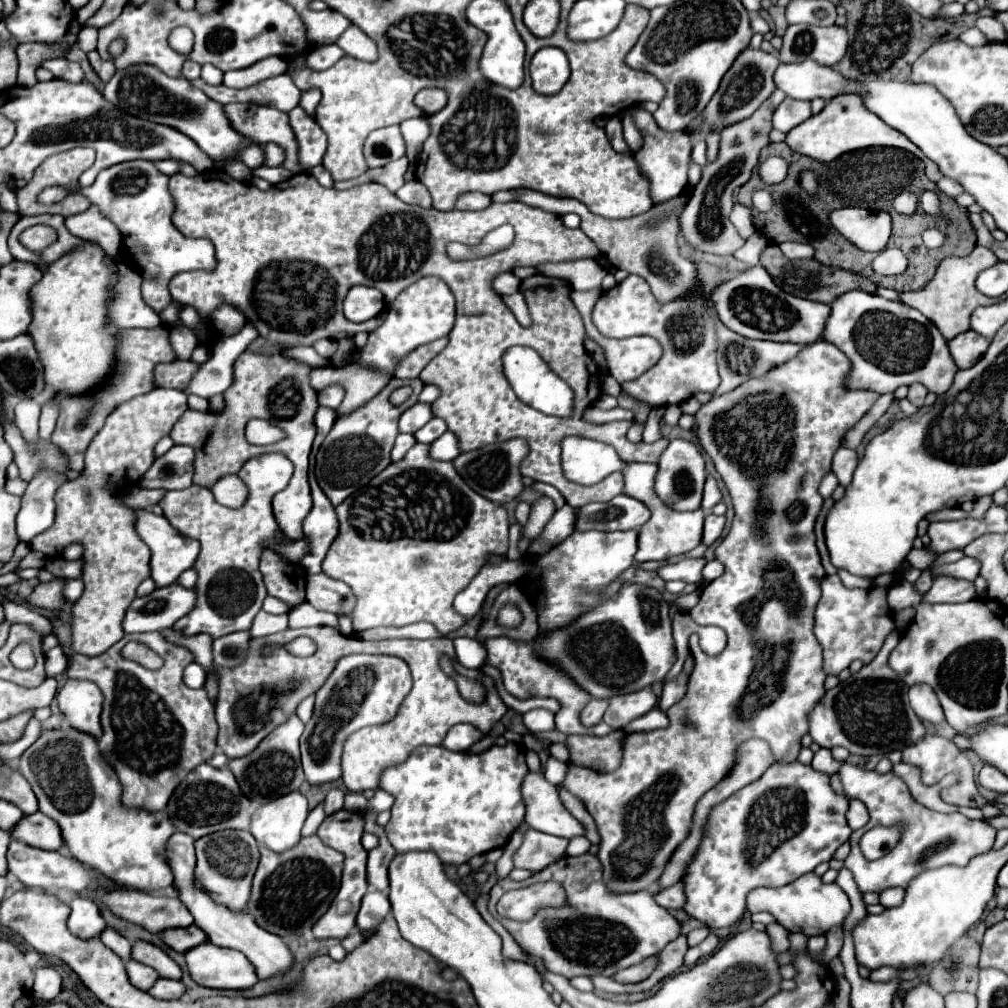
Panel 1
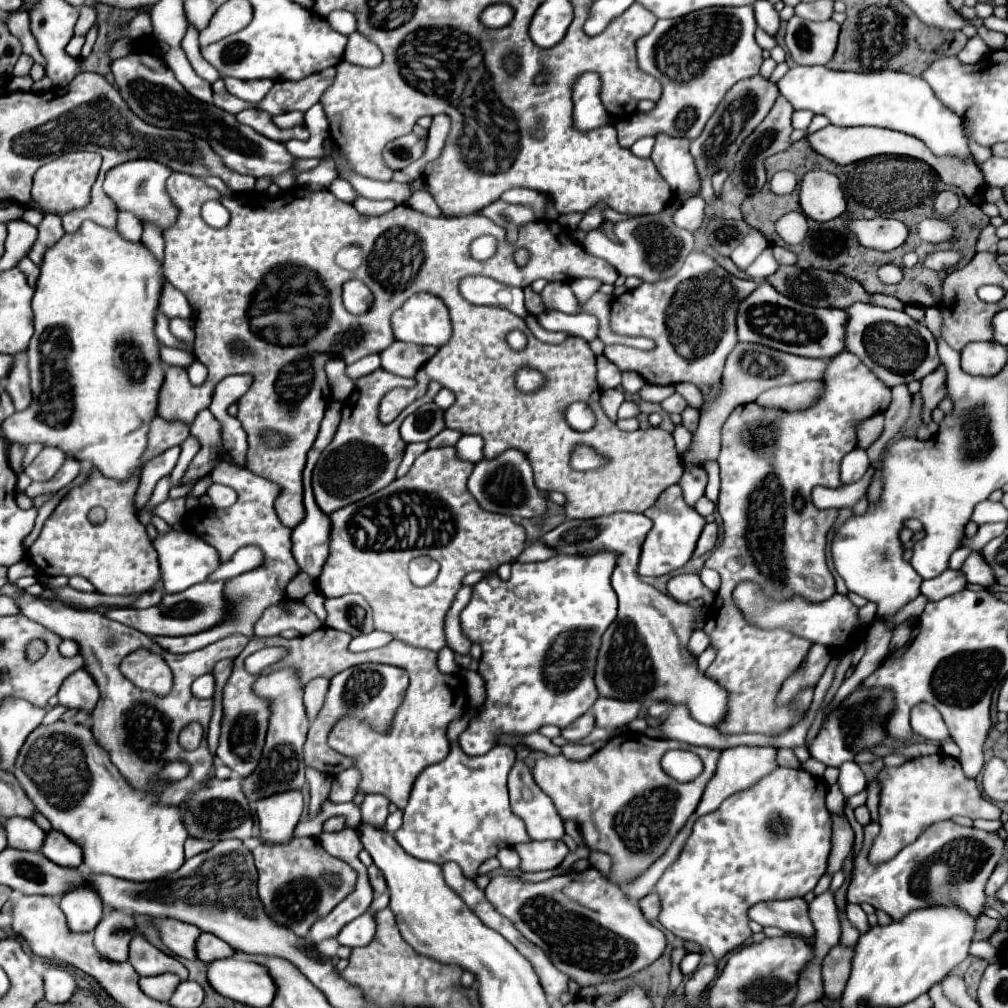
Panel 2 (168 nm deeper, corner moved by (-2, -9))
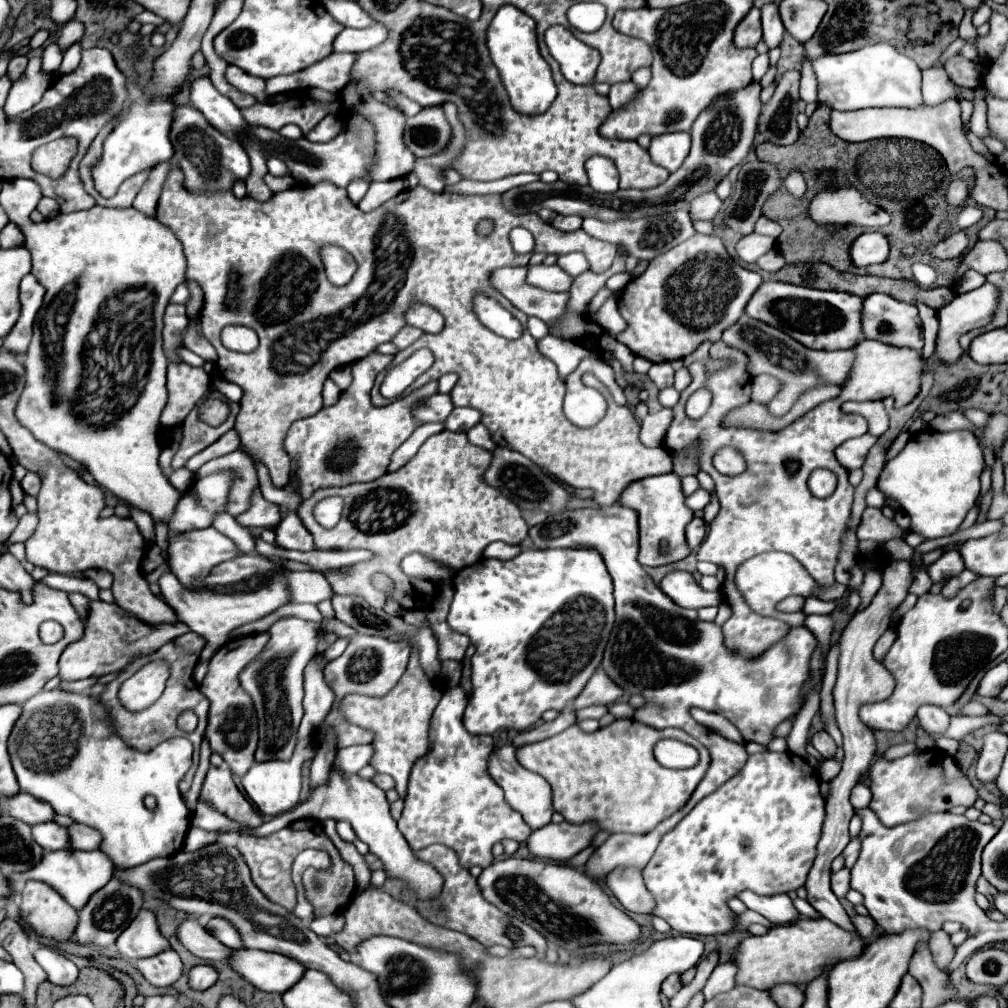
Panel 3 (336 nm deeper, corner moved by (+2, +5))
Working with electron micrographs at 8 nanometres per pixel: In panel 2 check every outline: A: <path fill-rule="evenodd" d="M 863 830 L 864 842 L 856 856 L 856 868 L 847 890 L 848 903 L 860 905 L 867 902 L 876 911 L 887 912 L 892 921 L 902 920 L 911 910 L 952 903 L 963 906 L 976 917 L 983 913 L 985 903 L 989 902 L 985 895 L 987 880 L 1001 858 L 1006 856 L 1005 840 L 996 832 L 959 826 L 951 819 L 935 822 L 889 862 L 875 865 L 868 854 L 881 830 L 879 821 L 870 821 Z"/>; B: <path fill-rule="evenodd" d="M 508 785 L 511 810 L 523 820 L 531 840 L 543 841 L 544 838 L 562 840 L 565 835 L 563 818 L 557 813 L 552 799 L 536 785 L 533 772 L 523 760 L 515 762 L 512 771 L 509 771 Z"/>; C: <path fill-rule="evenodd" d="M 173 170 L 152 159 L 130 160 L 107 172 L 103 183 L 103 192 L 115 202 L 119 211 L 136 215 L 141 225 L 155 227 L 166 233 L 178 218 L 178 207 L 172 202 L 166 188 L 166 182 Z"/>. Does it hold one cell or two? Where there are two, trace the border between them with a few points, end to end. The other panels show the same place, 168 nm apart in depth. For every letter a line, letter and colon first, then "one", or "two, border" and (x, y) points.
A: one
B: one
C: one

